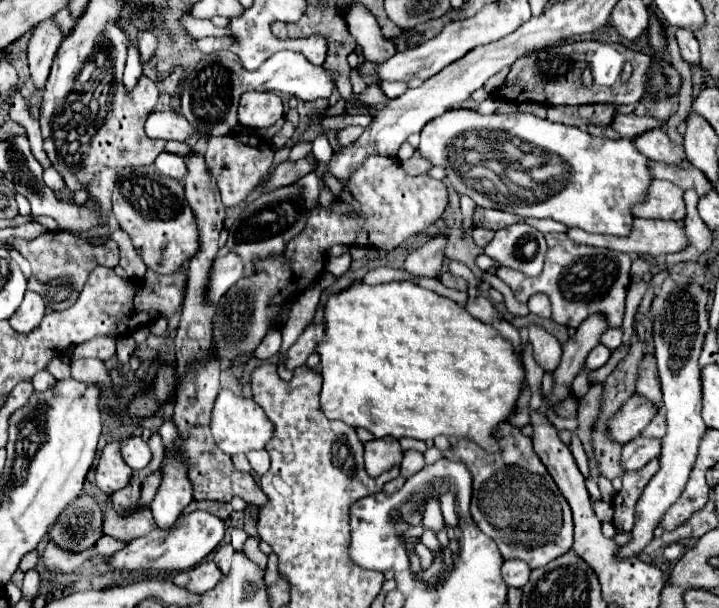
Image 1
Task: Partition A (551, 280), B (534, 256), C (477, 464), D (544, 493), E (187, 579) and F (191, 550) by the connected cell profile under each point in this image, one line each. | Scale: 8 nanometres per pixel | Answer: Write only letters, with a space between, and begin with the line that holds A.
A
B
C D
E
F

